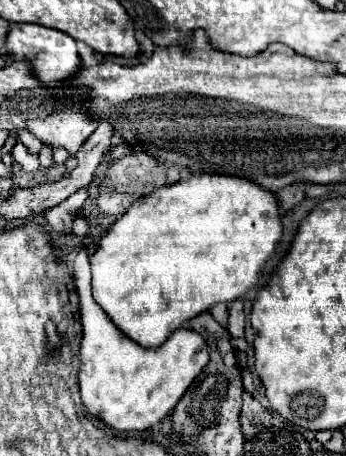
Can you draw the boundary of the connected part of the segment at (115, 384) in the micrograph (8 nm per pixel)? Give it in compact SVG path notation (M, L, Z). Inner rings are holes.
M86 250L76 256L73 276L79 297L82 326L86 326L86 334L80 344L82 364L78 372L79 392L84 406L90 410L90 414L98 416L116 430L146 430L158 424L166 414L174 410L182 394L210 362L210 346L198 332L190 328L178 328L162 346L142 348L134 340L126 338L94 302L91 268Z

